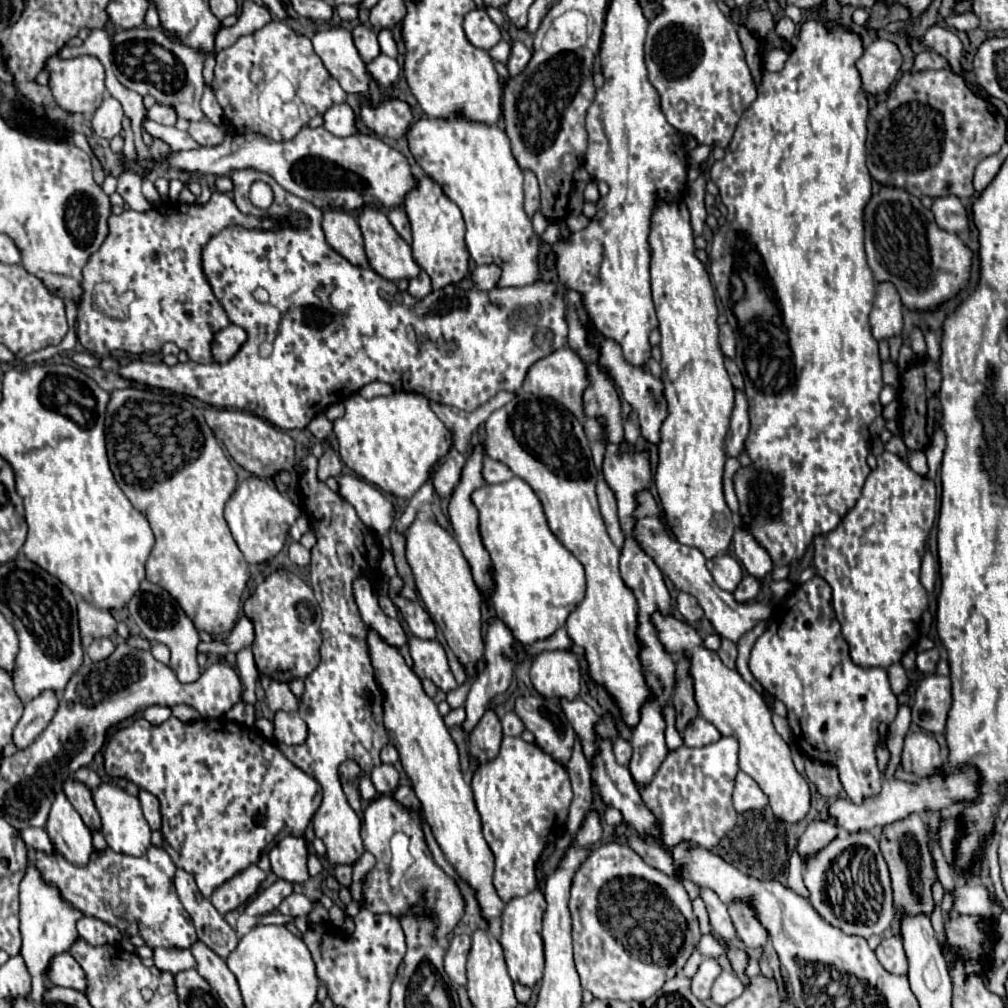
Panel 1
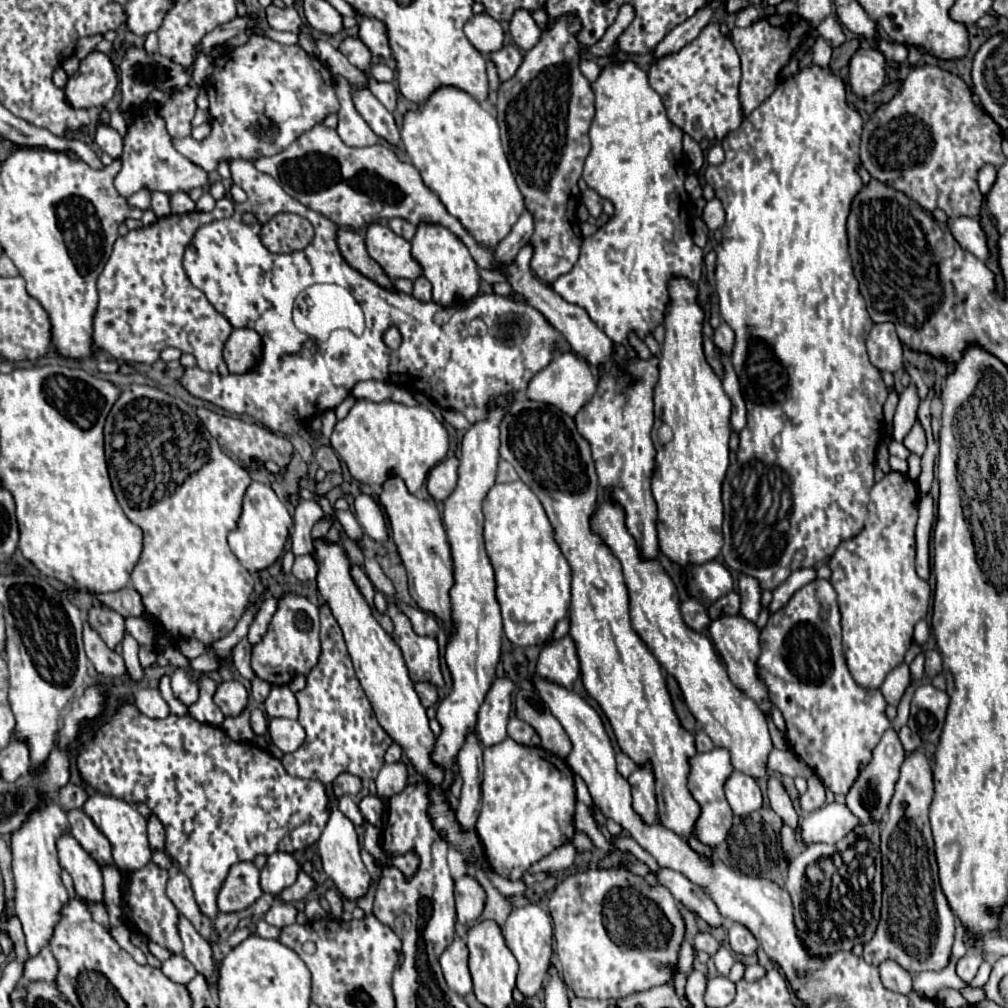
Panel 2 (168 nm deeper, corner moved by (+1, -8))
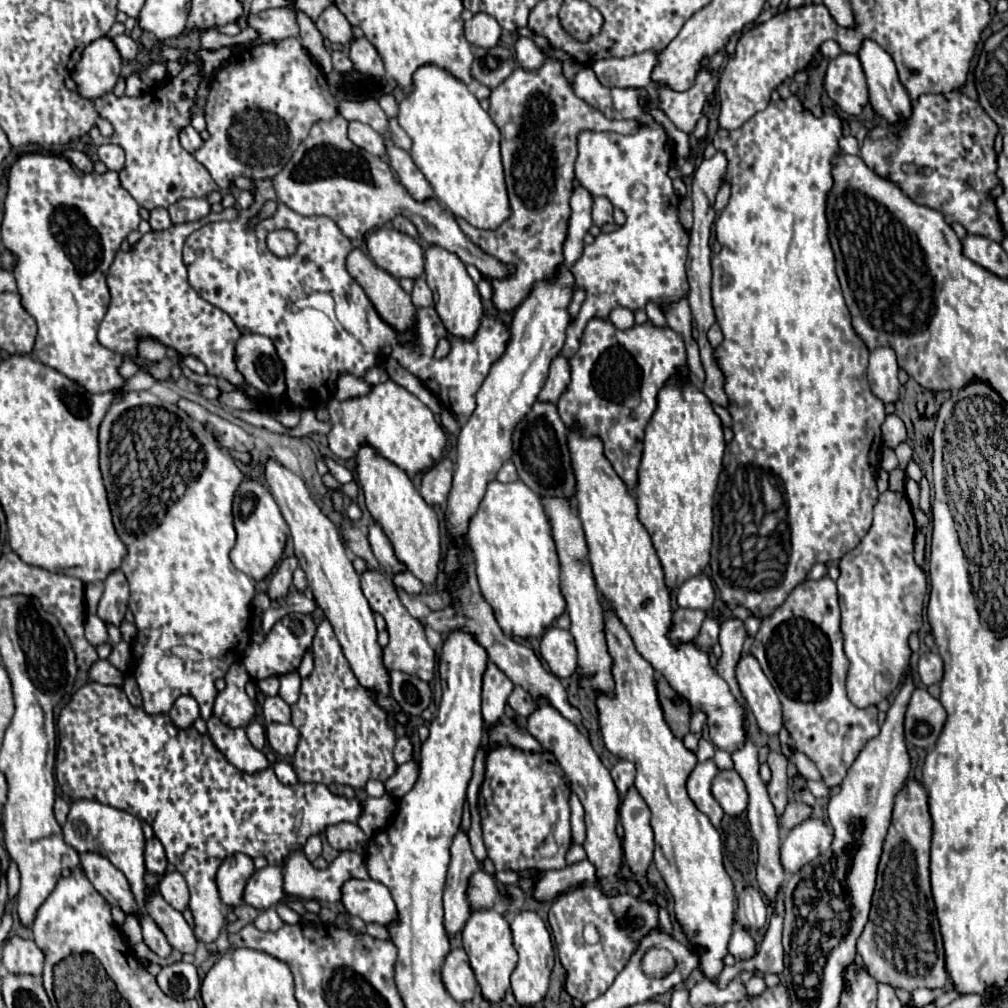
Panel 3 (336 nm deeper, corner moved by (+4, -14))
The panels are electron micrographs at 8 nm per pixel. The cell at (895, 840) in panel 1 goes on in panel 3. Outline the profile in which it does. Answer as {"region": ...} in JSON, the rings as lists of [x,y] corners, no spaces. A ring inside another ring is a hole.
{"region":[[[909,780],[895,798],[893,818],[879,862],[869,924],[857,942],[857,954],[861,954],[865,968],[877,982],[887,982],[909,992],[917,988],[939,988],[949,980],[943,936],[931,896],[929,844],[931,816],[927,808],[927,790],[921,782]]]}

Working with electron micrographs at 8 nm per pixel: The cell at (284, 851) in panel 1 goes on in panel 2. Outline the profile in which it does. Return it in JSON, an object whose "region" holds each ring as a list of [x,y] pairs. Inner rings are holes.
{"region":[[[286,852],[270,854],[266,866],[260,872],[262,892],[278,896],[286,886],[292,886],[296,882],[298,870],[300,866],[292,854],[286,854]]]}

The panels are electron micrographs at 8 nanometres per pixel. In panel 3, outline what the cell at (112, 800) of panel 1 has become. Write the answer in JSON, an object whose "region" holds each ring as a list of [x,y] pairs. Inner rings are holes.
{"region":[[[77,800],[71,804],[71,812],[67,816],[67,822],[63,824],[63,834],[67,844],[71,844],[77,852],[87,850],[105,856],[127,876],[133,890],[143,890],[145,836],[141,830],[141,820],[137,816],[125,810],[111,808],[107,804],[99,804],[95,800]]]}

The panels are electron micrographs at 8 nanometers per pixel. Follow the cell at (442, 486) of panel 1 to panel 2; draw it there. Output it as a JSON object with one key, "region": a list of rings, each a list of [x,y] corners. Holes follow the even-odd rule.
{"region":[[[448,456],[438,466],[434,466],[434,470],[430,470],[426,488],[436,502],[442,502],[452,494],[456,482],[458,482],[458,458]]]}

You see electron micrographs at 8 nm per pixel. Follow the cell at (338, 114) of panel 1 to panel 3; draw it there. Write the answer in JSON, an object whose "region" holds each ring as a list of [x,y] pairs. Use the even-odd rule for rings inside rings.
{"region":[[[357,120],[349,122],[349,140],[355,146],[367,150],[369,154],[383,156],[383,138],[371,126],[363,122],[357,122]]]}

